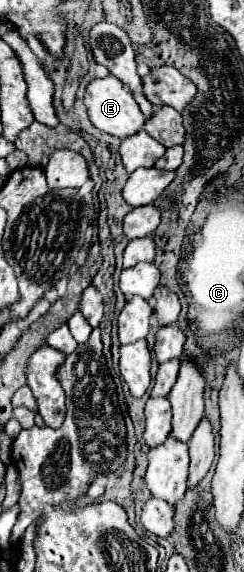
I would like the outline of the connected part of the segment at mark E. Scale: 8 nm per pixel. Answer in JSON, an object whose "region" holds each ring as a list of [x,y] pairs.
{"region":[[[115,76],[93,80],[85,92],[85,106],[89,120],[99,130],[117,138],[127,138],[145,124],[145,116],[133,94]]]}

